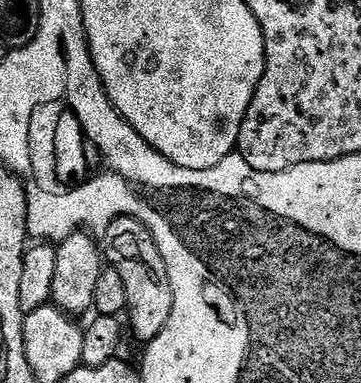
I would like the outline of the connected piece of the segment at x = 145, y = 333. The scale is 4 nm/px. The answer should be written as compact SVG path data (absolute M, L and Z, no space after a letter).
M117 217L103 231L103 257L106 262L123 278L127 291L127 329L141 340L148 343L167 327L167 319L171 319L173 292L171 279L167 279L167 263L163 263L163 255L159 255L159 247L147 231L143 223L134 217Z

